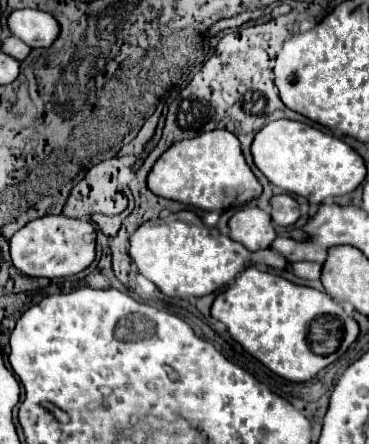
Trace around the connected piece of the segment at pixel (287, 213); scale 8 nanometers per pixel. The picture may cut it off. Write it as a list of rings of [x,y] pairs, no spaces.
[[[275,195],[271,199],[271,219],[275,225],[293,225],[299,219],[299,203],[291,195]]]

